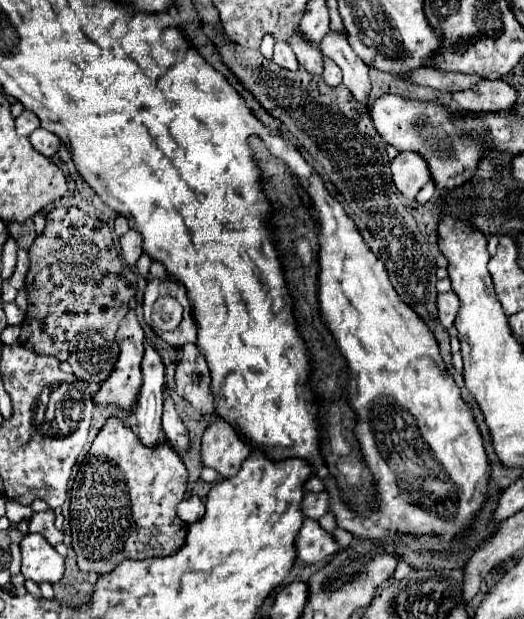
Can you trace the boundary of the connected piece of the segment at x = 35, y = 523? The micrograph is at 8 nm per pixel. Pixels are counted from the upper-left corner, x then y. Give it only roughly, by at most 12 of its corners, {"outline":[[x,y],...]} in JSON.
{"outline":[[52,510],[32,514],[30,532],[52,546],[64,540]]}

